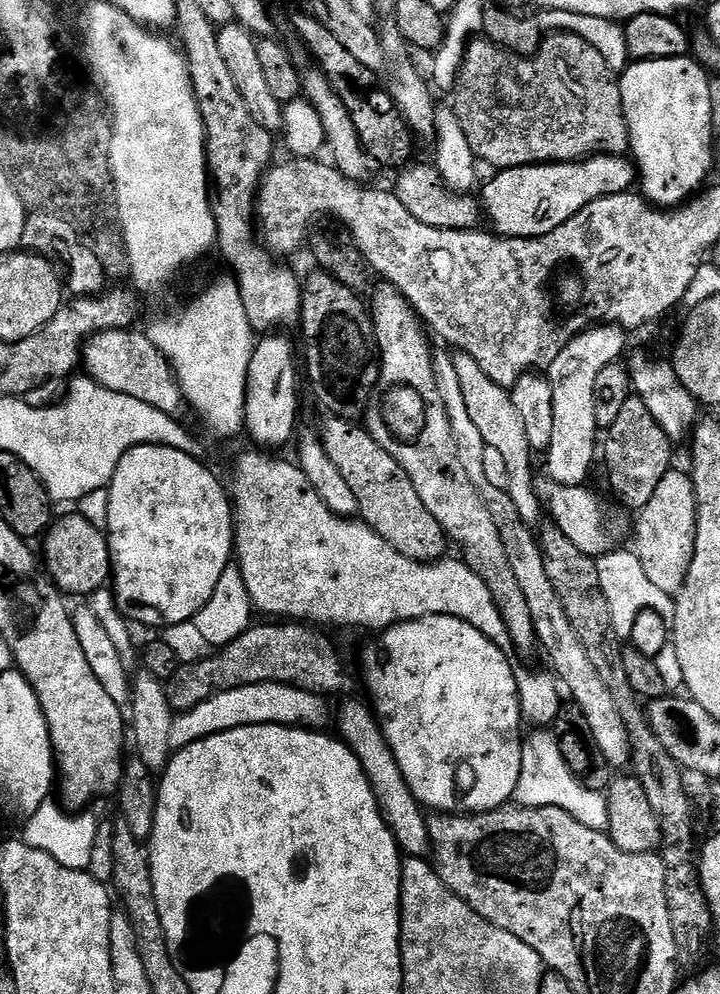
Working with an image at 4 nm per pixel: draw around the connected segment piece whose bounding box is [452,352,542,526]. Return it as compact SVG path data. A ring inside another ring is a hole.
M456 352L452 361L454 370L458 370L458 383L462 385L462 398L466 398L466 411L470 413L474 426L478 426L478 431L482 433L485 445L493 448L497 456L501 456L504 460L508 475L506 491L514 502L514 510L518 510L522 522L526 522L530 526L539 525L542 501L533 484L532 457L534 457L534 451L526 436L525 423L522 422L522 417L518 414L518 409L512 401L511 391L498 386L498 382L491 380L486 374L486 370L482 370L482 366L478 366L478 362L474 362L474 358L470 358L465 352Z

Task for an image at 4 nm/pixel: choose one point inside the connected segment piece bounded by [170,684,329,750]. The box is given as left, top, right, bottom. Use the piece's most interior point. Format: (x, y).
(262, 703)

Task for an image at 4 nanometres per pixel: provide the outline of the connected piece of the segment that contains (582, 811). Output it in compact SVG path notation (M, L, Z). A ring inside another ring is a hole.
M536 730L531 734L533 736L529 740L527 737L523 741L522 774L518 778L518 786L516 787L516 795L514 797L515 803L526 808L561 808L566 810L566 814L578 818L578 822L582 822L582 826L586 826L590 830L598 830L599 832L605 831L608 826L607 795L582 786L582 782L578 782L578 778L574 778L570 766L566 766L566 758L562 758L562 750L558 750L558 742L554 733L550 730Z

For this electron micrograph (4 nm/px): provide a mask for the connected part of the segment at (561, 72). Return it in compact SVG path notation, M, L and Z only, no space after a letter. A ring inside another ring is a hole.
M554 32L545 35L540 49L532 56L520 56L516 52L506 50L487 38L476 38L467 45L464 53L464 65L461 66L456 78L454 89L454 109L469 139L470 146L477 161L493 164L493 169L521 168L527 164L550 164L553 162L567 162L583 160L590 156L623 156L629 151L628 128L626 114L623 112L622 90L617 73L612 71L606 58L594 46L590 46L586 39L575 36L570 32Z

